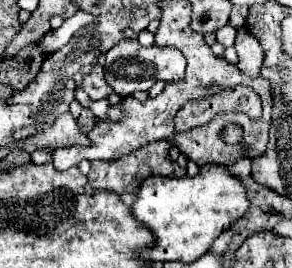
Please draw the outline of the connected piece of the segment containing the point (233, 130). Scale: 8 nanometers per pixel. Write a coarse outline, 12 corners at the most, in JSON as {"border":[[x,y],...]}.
{"border":[[228,124],[222,132],[226,144],[242,140],[242,128]]}

